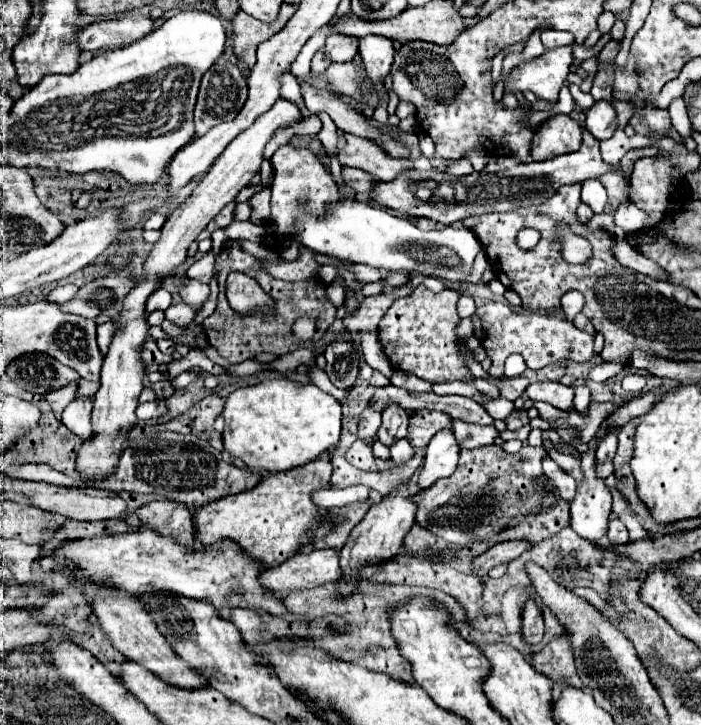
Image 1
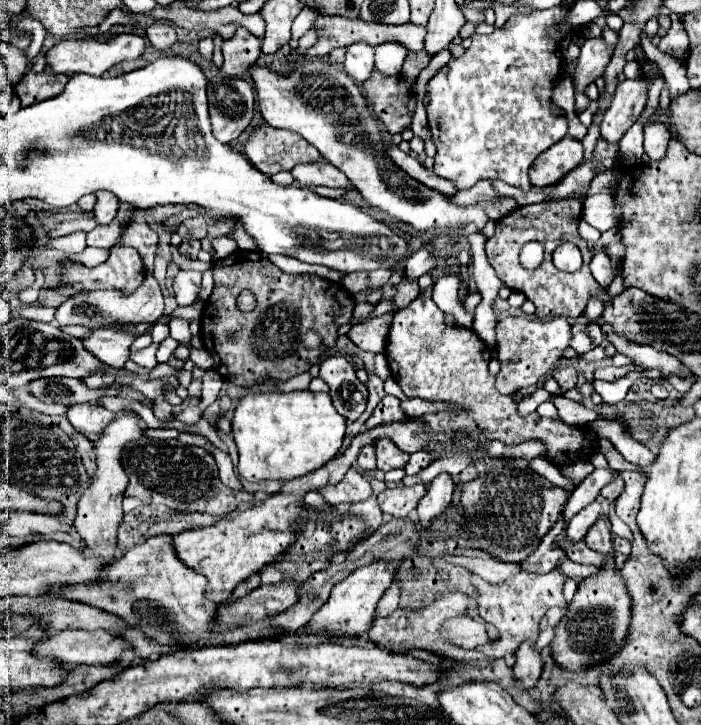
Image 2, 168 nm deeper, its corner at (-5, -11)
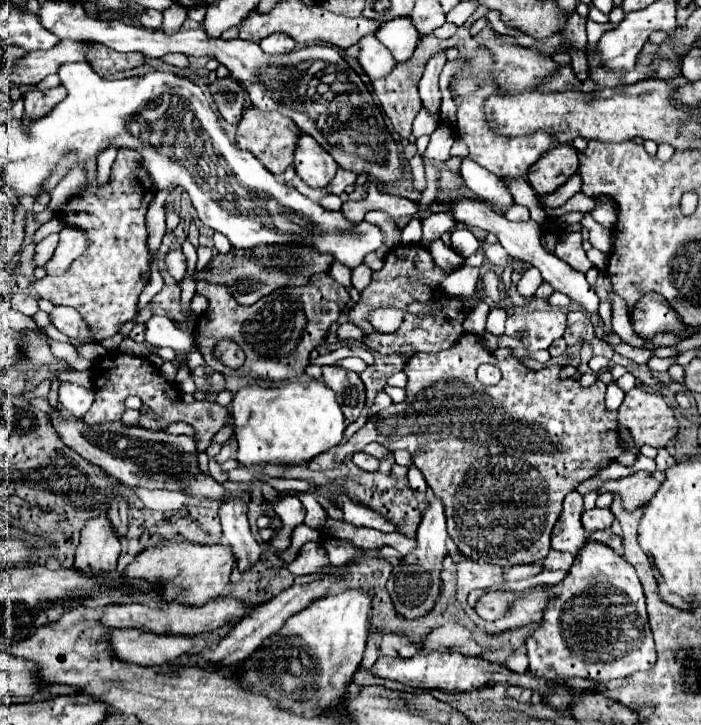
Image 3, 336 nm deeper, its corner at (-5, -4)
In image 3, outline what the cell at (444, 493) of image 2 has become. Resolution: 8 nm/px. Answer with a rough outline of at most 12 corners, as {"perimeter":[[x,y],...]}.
{"perimeter":[[429,503],[387,581],[397,615],[427,615],[447,557],[443,503]]}

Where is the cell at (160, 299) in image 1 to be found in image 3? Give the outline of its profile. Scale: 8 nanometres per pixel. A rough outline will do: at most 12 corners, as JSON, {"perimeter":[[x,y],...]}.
{"perimeter":[[53,307],[51,323],[67,337],[87,335],[81,315]]}

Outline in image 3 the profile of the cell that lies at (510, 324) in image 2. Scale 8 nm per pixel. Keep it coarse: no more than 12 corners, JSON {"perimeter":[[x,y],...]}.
{"perimeter":[[543,299],[507,317],[505,335],[529,335],[529,351],[547,349],[563,337],[565,311],[543,311]]}

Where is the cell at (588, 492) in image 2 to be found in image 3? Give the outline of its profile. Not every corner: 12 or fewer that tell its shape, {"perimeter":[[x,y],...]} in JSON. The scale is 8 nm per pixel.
{"perimeter":[[583,495],[565,497],[551,547],[577,555],[587,543],[581,525]]}

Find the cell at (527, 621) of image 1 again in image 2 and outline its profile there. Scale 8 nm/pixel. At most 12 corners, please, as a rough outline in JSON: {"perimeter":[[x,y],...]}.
{"perimeter":[[521,644],[513,672],[533,688],[543,670],[541,650]]}

